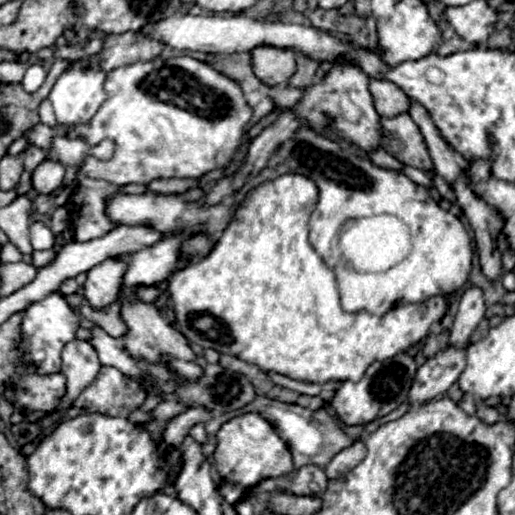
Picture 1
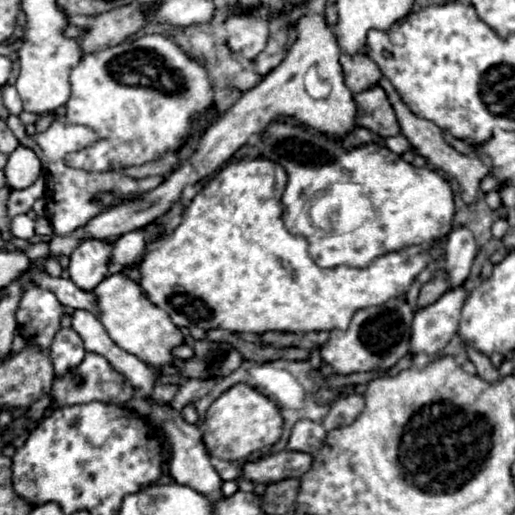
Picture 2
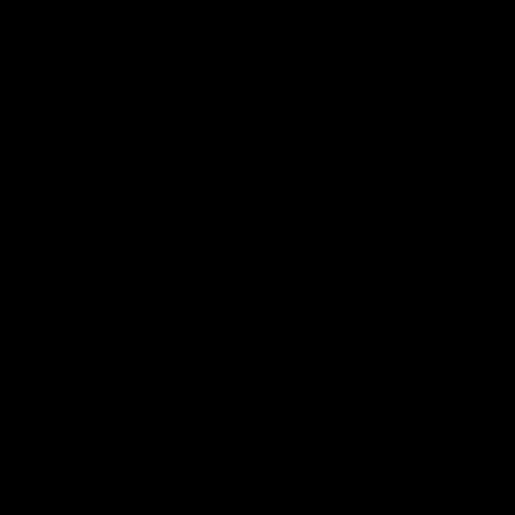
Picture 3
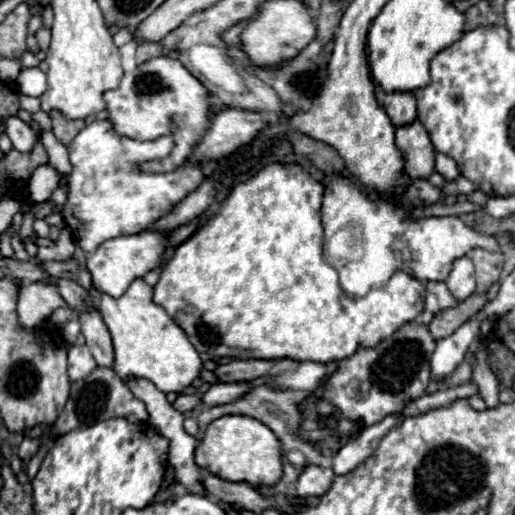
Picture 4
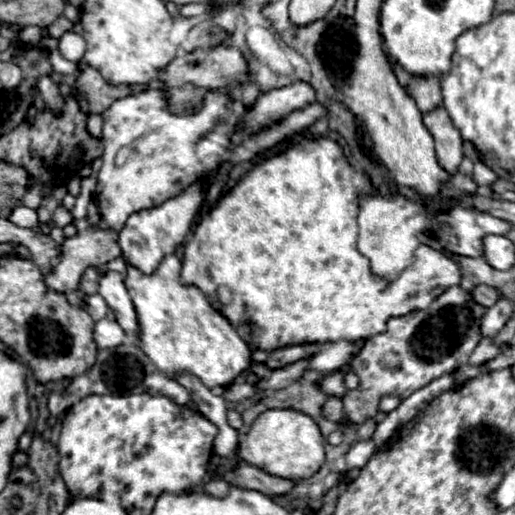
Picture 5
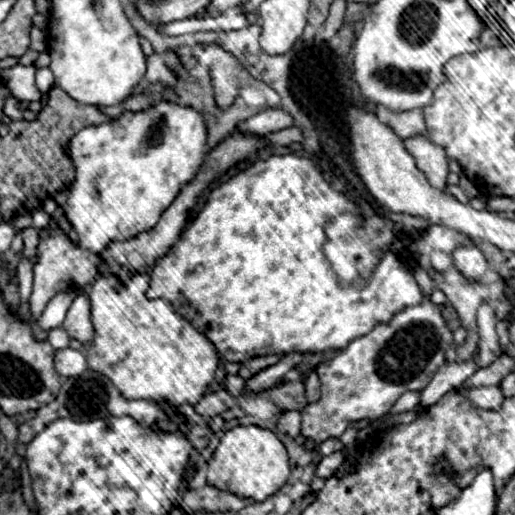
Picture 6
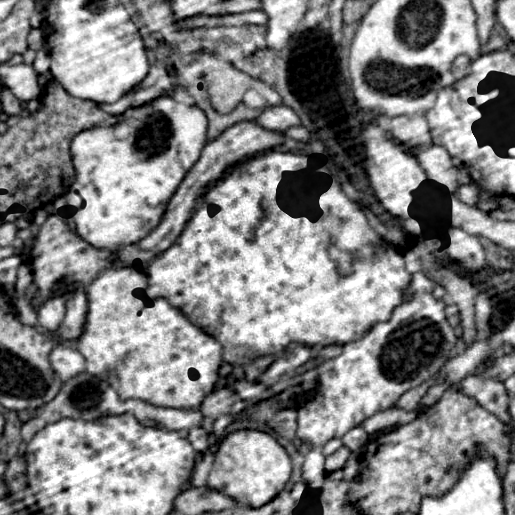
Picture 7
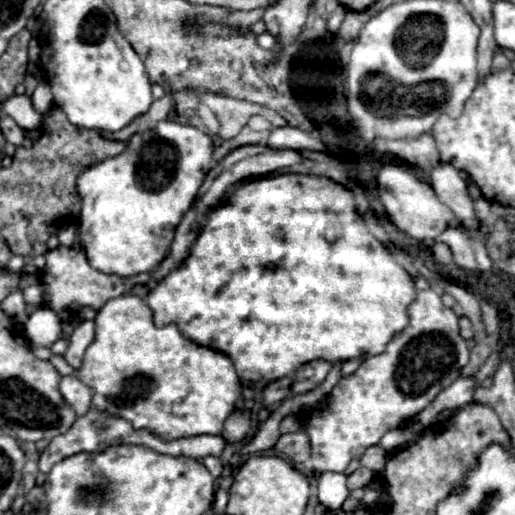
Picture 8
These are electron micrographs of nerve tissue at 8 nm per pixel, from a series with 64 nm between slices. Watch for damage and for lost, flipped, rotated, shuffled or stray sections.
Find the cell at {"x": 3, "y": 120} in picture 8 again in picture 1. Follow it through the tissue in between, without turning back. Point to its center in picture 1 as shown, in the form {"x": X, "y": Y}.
{"x": 34, "y": 156}

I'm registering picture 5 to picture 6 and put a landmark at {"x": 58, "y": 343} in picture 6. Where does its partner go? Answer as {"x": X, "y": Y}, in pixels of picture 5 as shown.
{"x": 93, "y": 310}

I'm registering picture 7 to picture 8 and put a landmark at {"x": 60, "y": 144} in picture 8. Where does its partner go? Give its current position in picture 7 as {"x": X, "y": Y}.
{"x": 56, "y": 112}

